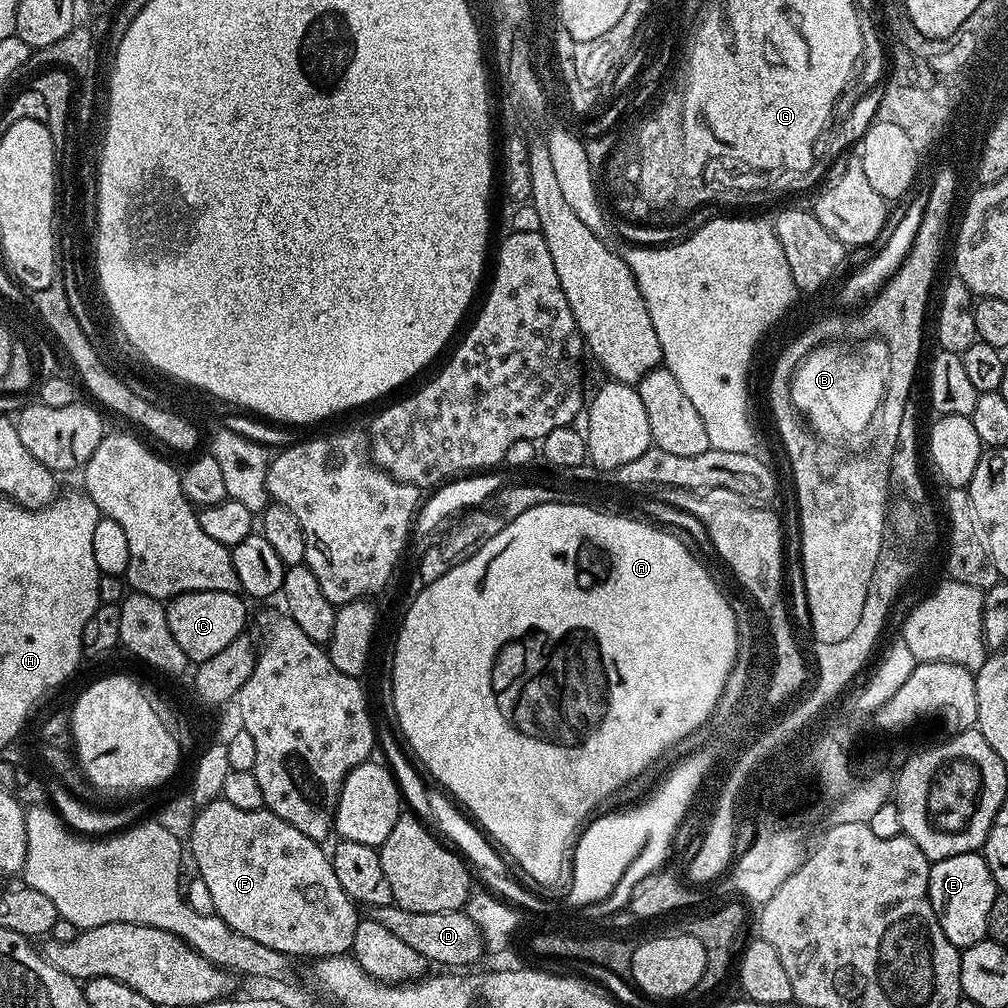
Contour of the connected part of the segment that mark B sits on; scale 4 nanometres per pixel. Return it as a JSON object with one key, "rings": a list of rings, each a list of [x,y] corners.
{"rings":[[[879,338],[871,339],[862,341],[857,348],[839,348],[839,343],[836,342],[820,345],[800,362],[792,376],[790,394],[793,406],[801,417],[810,415],[818,428],[836,435],[864,427],[865,421],[876,406],[876,401],[881,401],[884,397],[884,383],[888,377],[886,346]]]}

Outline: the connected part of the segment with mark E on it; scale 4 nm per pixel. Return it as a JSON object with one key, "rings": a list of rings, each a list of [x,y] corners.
{"rings":[[[980,852],[954,854],[954,858],[937,860],[929,867],[928,897],[942,926],[942,934],[950,938],[955,948],[963,950],[986,939],[986,921],[990,918],[990,906],[994,906],[997,894],[998,889],[990,874],[990,866]]]}

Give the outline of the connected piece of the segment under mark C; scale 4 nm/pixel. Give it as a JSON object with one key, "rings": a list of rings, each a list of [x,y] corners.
{"rings":[[[187,592],[167,601],[170,634],[174,634],[174,642],[182,646],[189,661],[214,658],[214,654],[220,653],[225,646],[230,646],[230,642],[234,642],[234,638],[241,636],[245,631],[244,619],[248,616],[243,602],[234,592]]]}

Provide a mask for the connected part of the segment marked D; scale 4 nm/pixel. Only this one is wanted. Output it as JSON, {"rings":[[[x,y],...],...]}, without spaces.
{"rings":[[[387,904],[375,909],[374,919],[387,926],[406,946],[418,950],[422,958],[428,960],[429,965],[444,964],[448,970],[464,970],[469,966],[476,966],[486,955],[485,935],[481,925],[467,911],[443,912],[442,914],[418,914],[410,910],[402,910],[396,904]]]}

